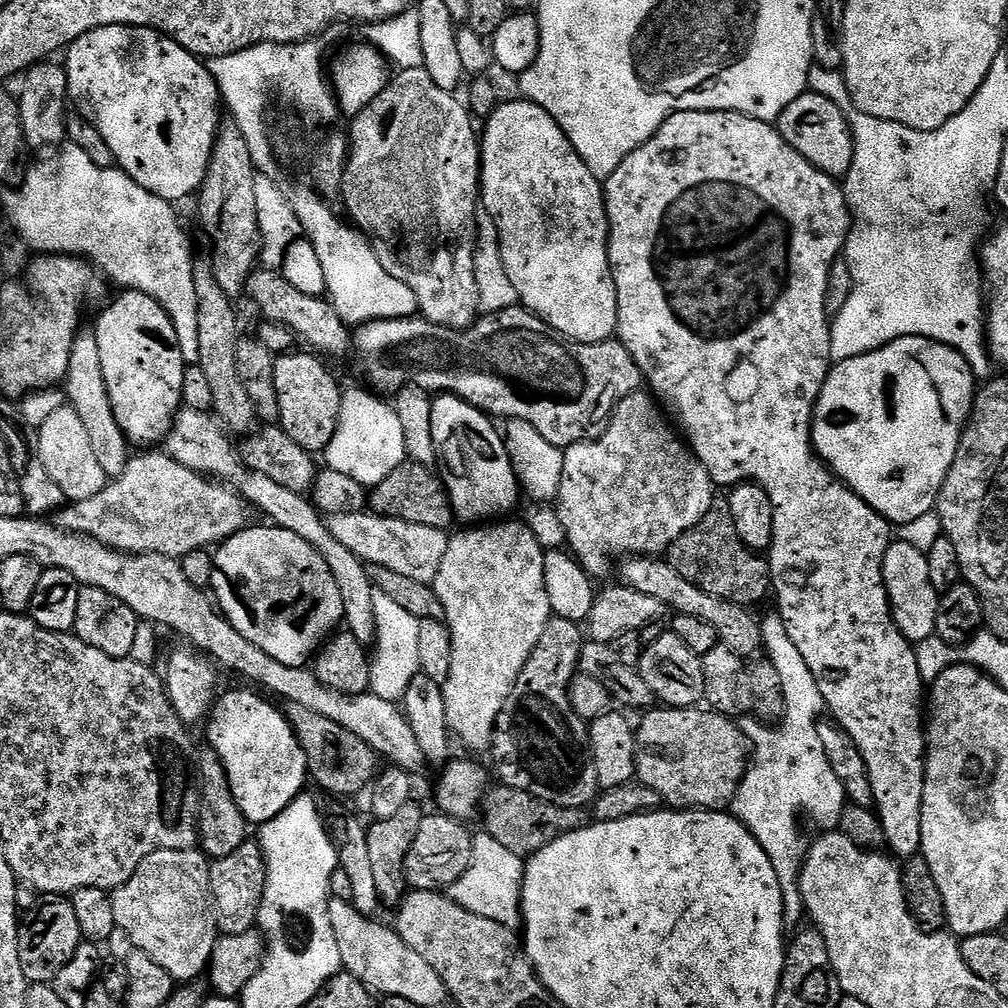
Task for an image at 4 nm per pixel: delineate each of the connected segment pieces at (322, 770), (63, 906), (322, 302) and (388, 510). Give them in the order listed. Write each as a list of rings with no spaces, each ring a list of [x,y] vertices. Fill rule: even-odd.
[[[287,702],[282,711],[287,716],[298,742],[308,759],[308,775],[320,788],[325,788],[332,796],[352,796],[373,783],[377,775],[378,755],[358,734],[352,734],[338,722],[314,714],[307,706],[298,706],[298,702]]]
[[[44,894],[39,897],[38,904],[39,906],[23,913],[19,921],[18,958],[29,982],[47,984],[56,977],[58,970],[62,970],[62,966],[66,966],[66,962],[70,962],[82,937],[78,930],[78,917],[74,915],[74,906],[67,895]]]
[[[257,270],[250,274],[246,296],[256,303],[258,311],[264,315],[265,321],[281,324],[291,330],[293,337],[305,340],[309,349],[328,356],[349,355],[354,344],[354,336],[343,317],[336,312],[336,307],[327,299],[302,294],[295,286],[286,282],[283,271]],[[325,352],[325,353],[324,353]],[[328,355],[328,356],[327,356]]]
[[[405,459],[381,484],[370,492],[370,508],[378,516],[393,516],[396,520],[414,522],[418,526],[434,526],[434,530],[451,529],[454,523],[451,498],[443,479],[431,467],[420,465],[417,461]]]

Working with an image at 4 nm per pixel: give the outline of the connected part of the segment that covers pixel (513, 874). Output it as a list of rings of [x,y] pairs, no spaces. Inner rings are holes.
[[[480,834],[472,842],[472,864],[454,882],[450,895],[454,903],[470,910],[470,914],[482,914],[482,918],[490,918],[494,922],[502,922],[502,926],[519,929],[522,924],[520,899],[524,889],[525,861],[518,854],[506,850],[492,836]],[[488,855],[496,856],[492,861]]]

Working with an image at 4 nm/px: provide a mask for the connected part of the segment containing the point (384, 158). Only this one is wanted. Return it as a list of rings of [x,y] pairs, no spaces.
[[[423,67],[397,71],[386,90],[351,121],[348,161],[338,192],[348,203],[355,227],[374,241],[386,274],[414,290],[419,315],[447,328],[462,329],[476,323],[482,312],[476,238],[481,198],[478,128],[472,125],[474,117],[467,103],[458,97],[442,90]]]

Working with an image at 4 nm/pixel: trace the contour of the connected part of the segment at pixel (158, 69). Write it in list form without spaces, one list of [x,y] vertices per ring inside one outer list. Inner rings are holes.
[[[129,24],[102,26],[82,34],[66,49],[68,95],[75,111],[96,125],[110,146],[121,172],[150,194],[169,202],[195,197],[210,166],[216,134],[222,123],[222,101],[216,79],[199,56],[188,52],[177,40],[154,28],[132,28]]]

